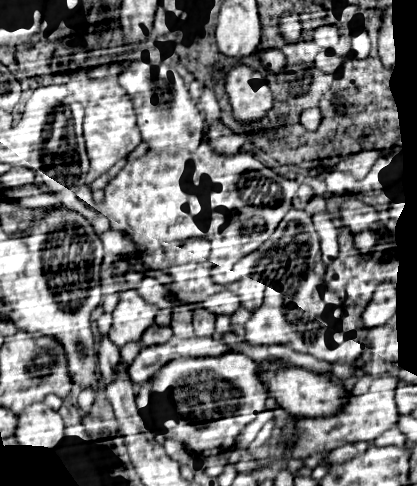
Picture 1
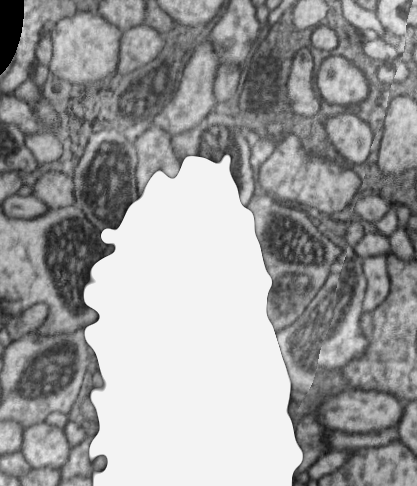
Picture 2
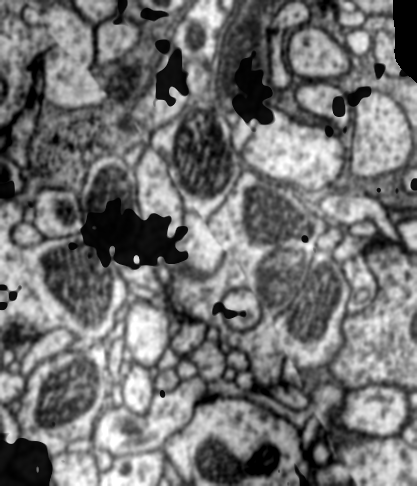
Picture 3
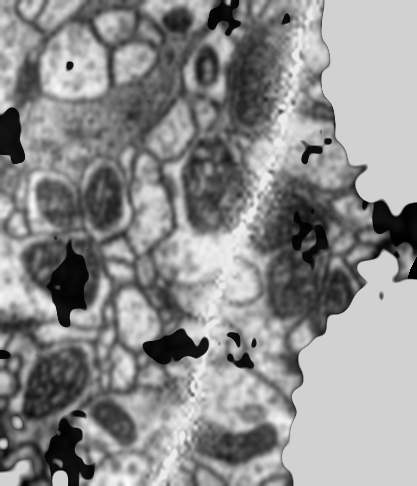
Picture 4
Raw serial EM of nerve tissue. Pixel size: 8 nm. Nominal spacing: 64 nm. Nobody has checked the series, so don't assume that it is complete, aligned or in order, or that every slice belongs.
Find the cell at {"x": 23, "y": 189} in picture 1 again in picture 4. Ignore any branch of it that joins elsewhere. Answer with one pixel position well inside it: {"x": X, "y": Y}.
{"x": 17, "y": 226}

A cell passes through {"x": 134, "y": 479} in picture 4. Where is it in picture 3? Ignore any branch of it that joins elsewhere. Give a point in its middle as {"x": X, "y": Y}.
{"x": 132, "y": 478}

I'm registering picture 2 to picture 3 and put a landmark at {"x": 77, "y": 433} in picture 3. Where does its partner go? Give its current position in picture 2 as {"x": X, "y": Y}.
{"x": 54, "y": 406}

